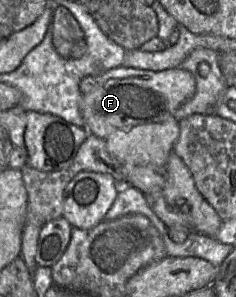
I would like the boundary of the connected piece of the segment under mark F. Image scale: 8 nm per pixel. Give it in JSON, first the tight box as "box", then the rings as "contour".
{"box":[81,67,196,139],"contour":[[[133,67],[112,68],[96,78],[96,85],[87,94],[81,94],[81,113],[85,128],[96,137],[106,139],[117,131],[128,131],[139,125],[159,123],[174,117],[174,113],[190,100],[196,91],[196,79],[193,74],[181,67],[162,71],[152,71]]]}

